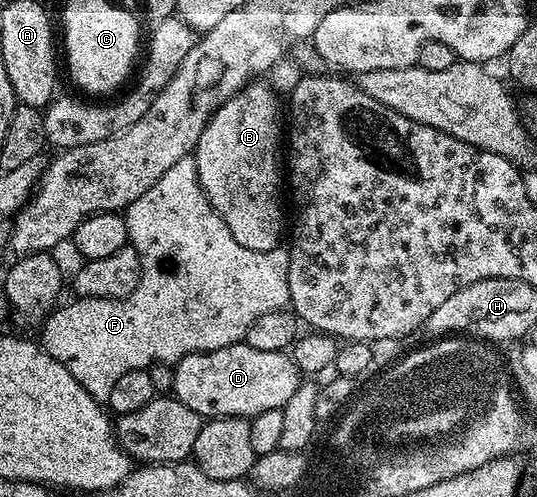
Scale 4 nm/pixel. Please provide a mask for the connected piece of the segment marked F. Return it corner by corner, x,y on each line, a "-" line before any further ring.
190,156
179,160
176,164
171,164
171,168
167,168
167,172
163,172
163,176
159,176
159,180
155,180
155,184
151,184
151,188
147,188
147,192
143,192
143,196
139,196
139,200
135,200
126,206
123,211
123,217
127,228
129,229
129,242
137,249
141,257
141,279
139,280
139,288
135,288
135,292
131,292
131,296
126,298
82,298
78,297
77,302
69,302
58,305
48,318
44,319
43,325
40,327
41,338
40,345
45,347
45,351
55,360
59,360
59,364
63,364
63,368
67,368
67,372
71,372
71,376
75,376
75,380
79,380
79,384
91,395
96,402
108,403
111,396
111,388
115,384
115,380
119,380
119,376
124,376
126,372
132,370
144,370
156,363
157,358
157,294
161,294
161,314
165,317
165,326
169,329
169,338
173,342
177,342
178,351
186,354
195,354
207,350
218,350
224,346
234,346
236,342
244,339
247,328
251,328
251,324
255,324
255,320
259,320
259,316
263,316
263,312
275,312
276,310
284,310
289,306
289,251
285,248
268,250
267,252
255,252
251,248
243,248
243,244
239,244
239,240
235,240
235,236
231,236
231,228
227,228
225,221
221,219
219,211
209,203
209,197
205,194
204,188
199,181
199,172
197,171
196,157

